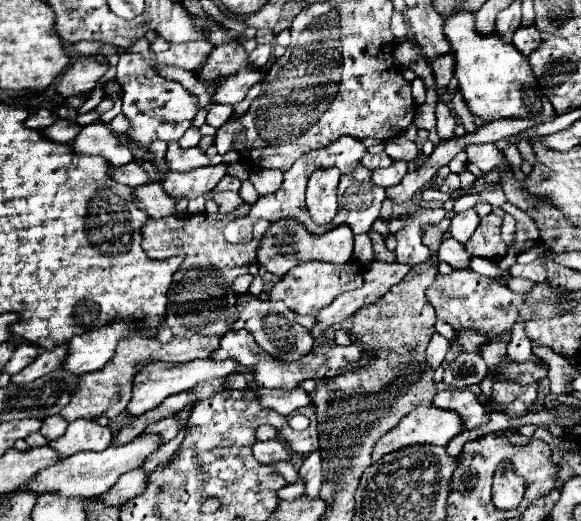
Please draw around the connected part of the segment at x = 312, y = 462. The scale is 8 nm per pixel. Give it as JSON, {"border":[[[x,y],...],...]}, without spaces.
{"border":[[[318,451],[310,453],[302,467],[300,467],[300,477],[306,481],[306,495],[308,497],[318,497],[322,483],[324,483],[324,473],[322,473],[322,457]]]}

